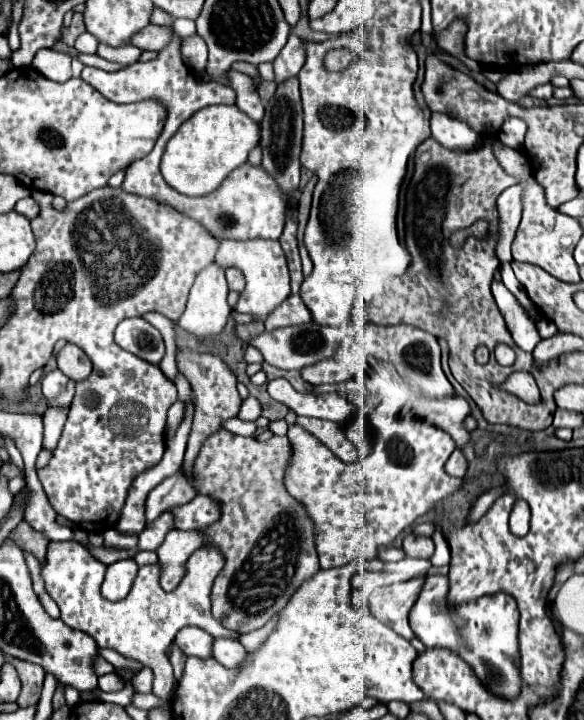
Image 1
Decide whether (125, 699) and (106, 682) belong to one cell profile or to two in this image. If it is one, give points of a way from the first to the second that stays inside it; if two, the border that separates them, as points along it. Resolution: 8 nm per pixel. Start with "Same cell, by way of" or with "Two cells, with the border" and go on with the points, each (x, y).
Two cells, with the border (98, 687), (99, 689), (101, 689), (101, 691), (112, 693), (122, 691), (128, 684)

